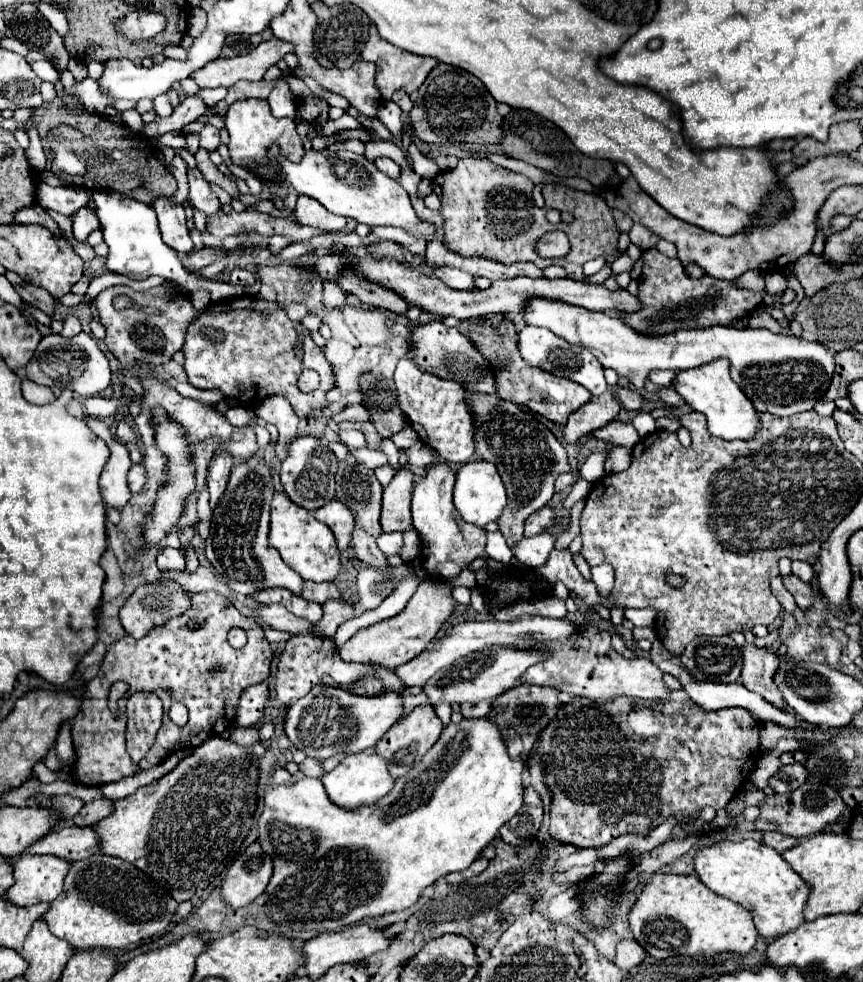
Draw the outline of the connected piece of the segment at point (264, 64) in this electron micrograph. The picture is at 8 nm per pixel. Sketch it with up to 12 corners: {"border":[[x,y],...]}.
{"border":[[272,36],[246,56],[218,58],[192,74],[200,88],[262,80],[292,44]]}

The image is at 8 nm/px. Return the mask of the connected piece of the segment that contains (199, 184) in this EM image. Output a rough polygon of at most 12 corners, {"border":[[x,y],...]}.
{"border":[[188,168],[190,200],[212,216],[220,200],[198,168]]}

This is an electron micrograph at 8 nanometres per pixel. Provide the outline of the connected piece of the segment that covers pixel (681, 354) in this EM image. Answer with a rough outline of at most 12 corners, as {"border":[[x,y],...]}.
{"border":[[530,298],[526,324],[644,388],[726,358],[758,412],[824,398],[834,356],[770,330],[646,336],[618,316]]}

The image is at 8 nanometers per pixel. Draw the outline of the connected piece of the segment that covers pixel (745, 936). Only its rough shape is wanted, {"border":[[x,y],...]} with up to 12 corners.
{"border":[[654,874],[628,914],[656,960],[748,954],[752,916],[696,876]]}

